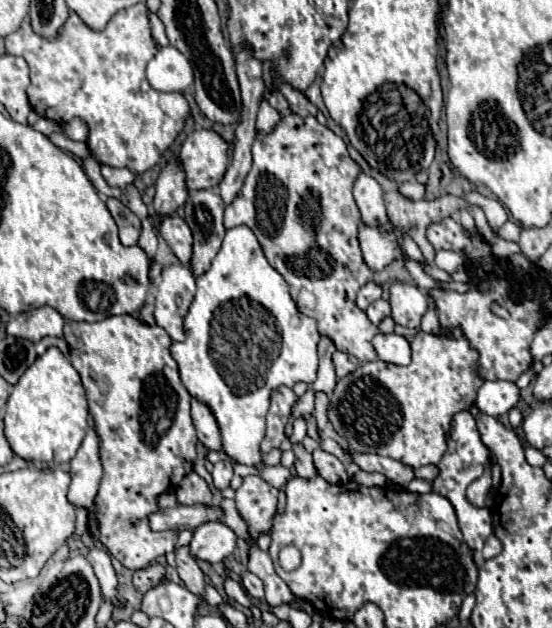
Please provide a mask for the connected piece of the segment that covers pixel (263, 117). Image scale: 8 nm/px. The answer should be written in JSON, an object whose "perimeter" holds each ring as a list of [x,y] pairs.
{"perimeter":[[[267,101],[261,103],[259,113],[257,113],[257,133],[271,133],[275,129],[275,125],[281,121],[281,115],[275,107],[271,107]]]}

